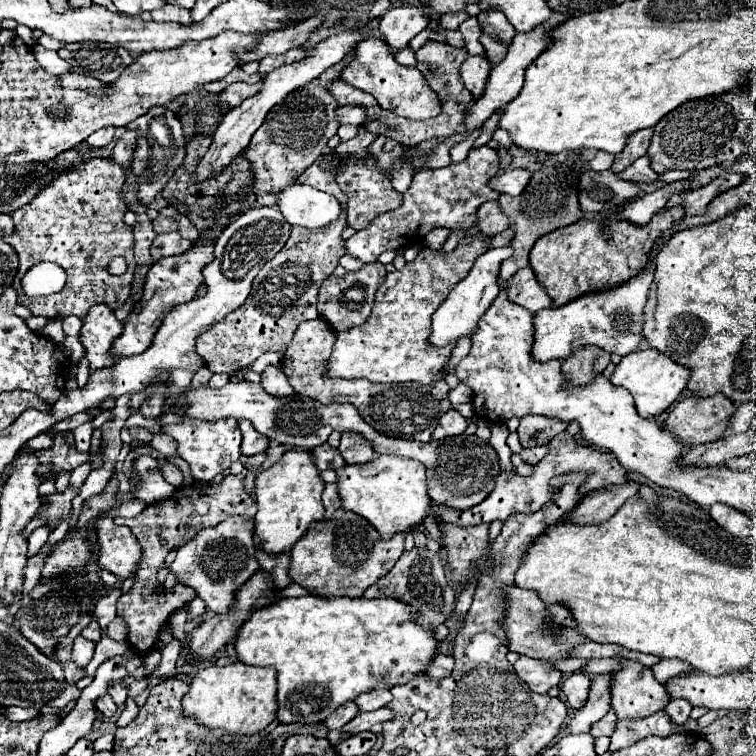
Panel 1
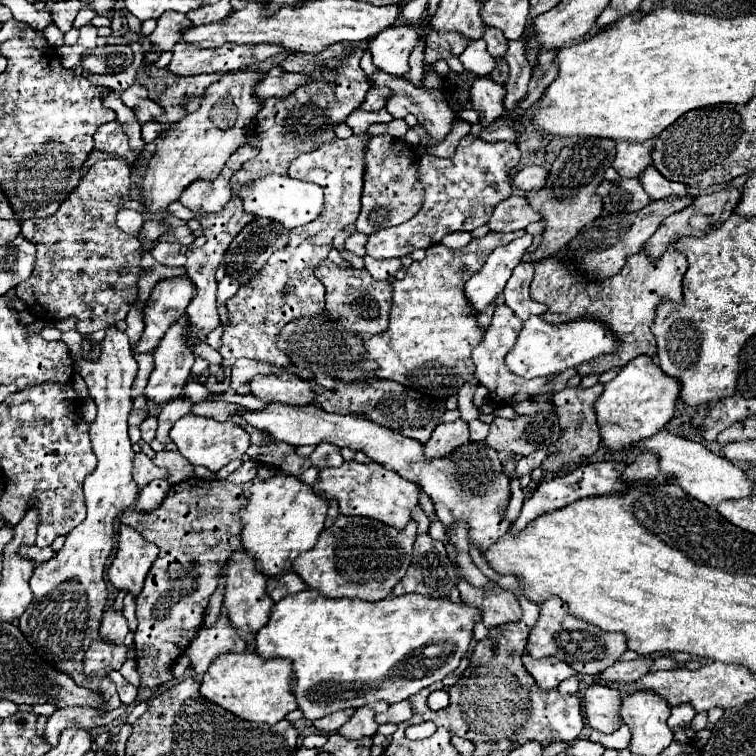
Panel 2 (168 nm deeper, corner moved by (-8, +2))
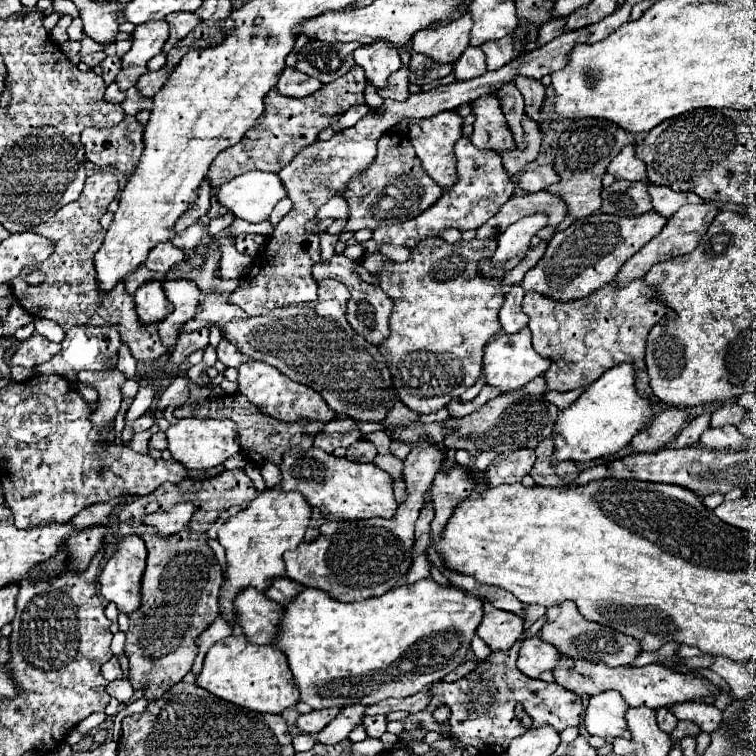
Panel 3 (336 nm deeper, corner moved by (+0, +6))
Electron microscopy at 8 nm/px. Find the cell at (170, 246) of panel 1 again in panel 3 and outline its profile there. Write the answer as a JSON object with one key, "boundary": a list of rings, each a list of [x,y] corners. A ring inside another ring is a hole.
{"boundary":[[[170,241],[168,243],[160,243],[160,245],[156,245],[152,251],[150,251],[150,255],[148,255],[148,259],[146,259],[146,267],[150,269],[150,271],[154,271],[154,273],[160,273],[160,275],[164,275],[164,273],[168,273],[178,261],[182,261],[184,259],[184,253],[180,253],[180,249],[178,247],[174,247]]]}

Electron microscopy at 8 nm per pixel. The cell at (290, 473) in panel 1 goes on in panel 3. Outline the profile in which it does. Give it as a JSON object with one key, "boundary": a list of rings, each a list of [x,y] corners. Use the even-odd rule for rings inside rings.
{"boundary":[[[274,487],[262,491],[242,513],[220,527],[218,541],[226,549],[226,573],[218,605],[222,617],[228,623],[236,623],[234,599],[240,591],[244,591],[246,587],[266,591],[278,577],[284,577],[286,571],[282,555],[302,543],[304,531],[310,523],[310,511],[312,507],[298,491],[284,493],[282,489]]]}

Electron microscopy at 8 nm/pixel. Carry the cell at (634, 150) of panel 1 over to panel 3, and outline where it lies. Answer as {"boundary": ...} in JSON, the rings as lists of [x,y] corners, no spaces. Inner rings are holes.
{"boundary":[[[626,145],[608,165],[608,173],[614,179],[624,181],[644,181],[646,179],[646,165],[634,155],[634,145]]]}

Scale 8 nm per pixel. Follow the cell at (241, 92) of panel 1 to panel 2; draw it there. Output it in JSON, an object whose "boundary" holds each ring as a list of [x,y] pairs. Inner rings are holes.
{"boundary":[[[284,73],[280,77],[264,77],[258,87],[254,87],[254,97],[268,99],[268,97],[286,97],[290,95],[298,85],[306,83],[308,75],[304,73]]]}

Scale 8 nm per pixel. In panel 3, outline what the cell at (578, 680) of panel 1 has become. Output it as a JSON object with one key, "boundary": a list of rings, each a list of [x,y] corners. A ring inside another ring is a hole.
{"boundary":[[[604,691],[590,697],[584,725],[590,735],[604,737],[608,741],[616,737],[630,737],[626,727],[626,701],[618,691]]]}

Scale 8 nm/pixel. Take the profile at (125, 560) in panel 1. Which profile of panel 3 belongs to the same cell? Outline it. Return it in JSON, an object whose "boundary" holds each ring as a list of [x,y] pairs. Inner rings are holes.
{"boundary":[[[138,535],[122,537],[100,573],[100,591],[118,611],[130,615],[140,605],[140,585],[146,569],[146,545]]]}

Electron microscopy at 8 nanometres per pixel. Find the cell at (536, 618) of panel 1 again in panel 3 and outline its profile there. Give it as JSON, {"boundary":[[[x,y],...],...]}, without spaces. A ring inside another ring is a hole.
{"boundary":[[[566,601],[562,605],[554,605],[548,609],[548,621],[546,625],[540,629],[538,637],[542,641],[552,643],[560,655],[566,655],[570,659],[584,659],[584,661],[602,661],[610,667],[620,667],[620,665],[630,665],[630,661],[634,661],[634,657],[642,651],[642,647],[638,645],[638,641],[630,635],[618,633],[610,627],[602,627],[600,623],[592,623],[586,621],[574,603]]]}

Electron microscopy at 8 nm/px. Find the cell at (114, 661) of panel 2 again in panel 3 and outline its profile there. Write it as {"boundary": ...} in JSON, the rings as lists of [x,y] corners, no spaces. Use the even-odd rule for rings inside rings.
{"boundary":[[[112,657],[108,663],[102,665],[102,675],[104,675],[108,681],[112,681],[112,679],[122,679],[122,677],[124,677],[124,673],[122,673],[120,663],[118,663],[116,657]]]}

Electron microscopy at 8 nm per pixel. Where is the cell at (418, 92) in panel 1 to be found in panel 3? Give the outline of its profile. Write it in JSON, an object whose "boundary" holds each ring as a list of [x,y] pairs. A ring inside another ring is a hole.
{"boundary":[[[442,111],[434,117],[426,117],[426,119],[412,119],[408,137],[416,149],[418,159],[422,161],[424,171],[444,189],[448,189],[450,185],[454,185],[454,145],[456,141],[462,137],[462,117],[456,115],[454,111]]]}

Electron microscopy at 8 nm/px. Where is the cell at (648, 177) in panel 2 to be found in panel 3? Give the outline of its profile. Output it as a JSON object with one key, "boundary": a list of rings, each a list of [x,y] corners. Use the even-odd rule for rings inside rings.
{"boundary":[[[648,185],[648,193],[652,197],[654,211],[666,219],[674,217],[674,213],[686,203],[702,203],[702,197],[698,197],[696,193],[676,193],[668,187],[658,185]]]}

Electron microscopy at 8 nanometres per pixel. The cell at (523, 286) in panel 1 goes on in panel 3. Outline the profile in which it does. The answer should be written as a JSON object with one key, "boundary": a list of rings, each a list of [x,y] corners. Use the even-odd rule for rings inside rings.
{"boundary":[[[512,285],[510,293],[506,295],[504,305],[500,307],[500,323],[502,323],[502,331],[512,335],[518,333],[522,327],[528,325],[528,317],[522,311],[522,299],[524,299],[524,289],[522,285]]]}

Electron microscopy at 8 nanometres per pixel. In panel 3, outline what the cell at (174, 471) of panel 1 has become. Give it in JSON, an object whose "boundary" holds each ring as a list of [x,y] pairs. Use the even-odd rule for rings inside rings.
{"boundary":[[[140,431],[140,433],[134,433],[128,445],[130,445],[130,449],[134,449],[136,453],[148,453],[148,443],[150,443],[150,437],[152,437],[152,433],[150,433],[150,431]]]}

